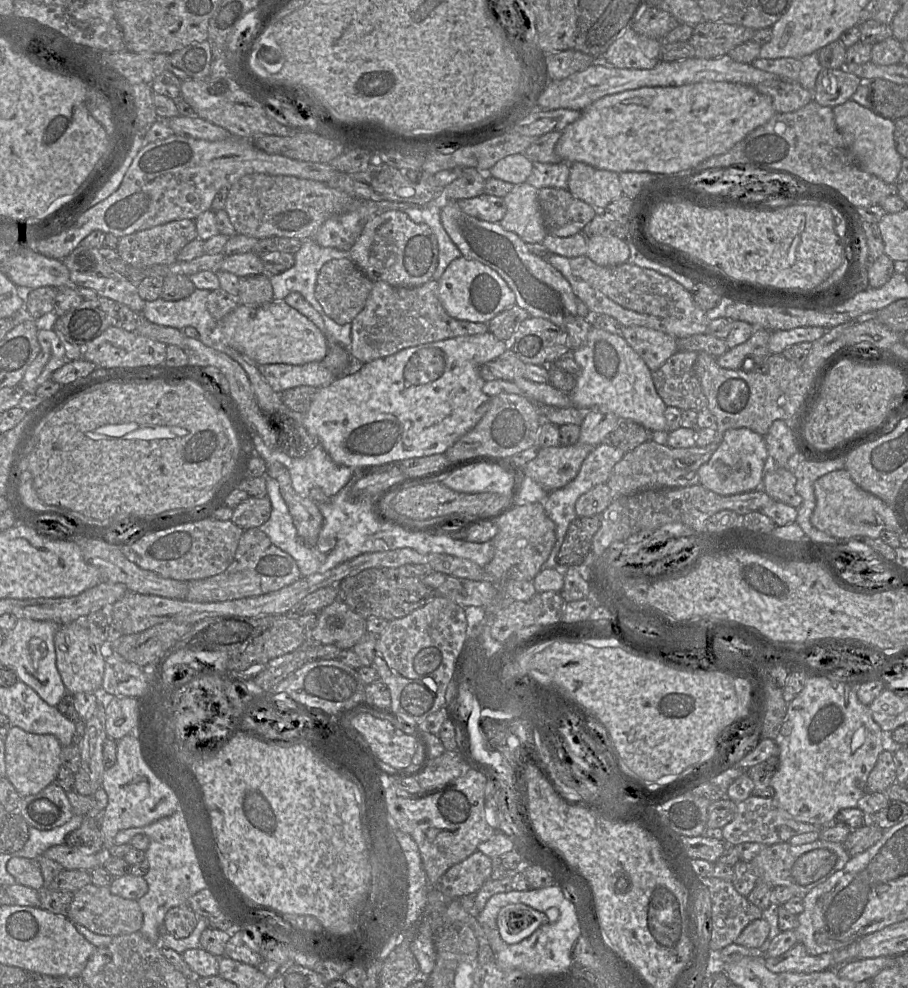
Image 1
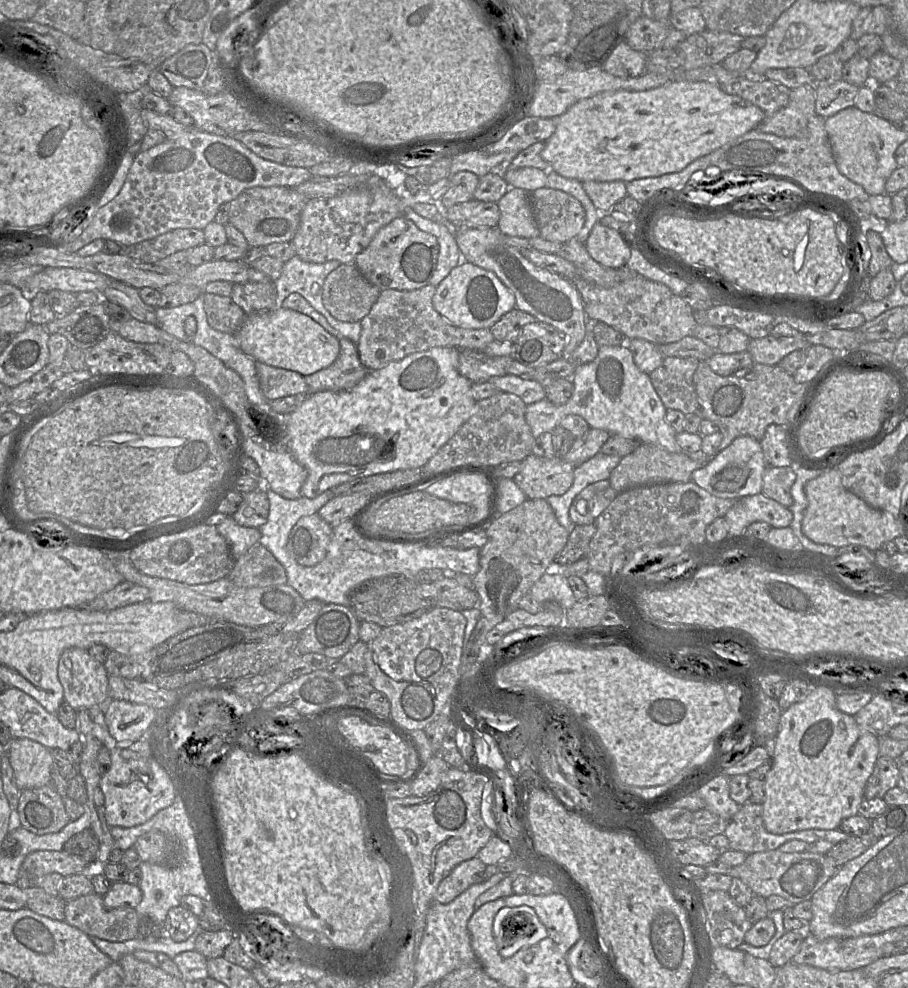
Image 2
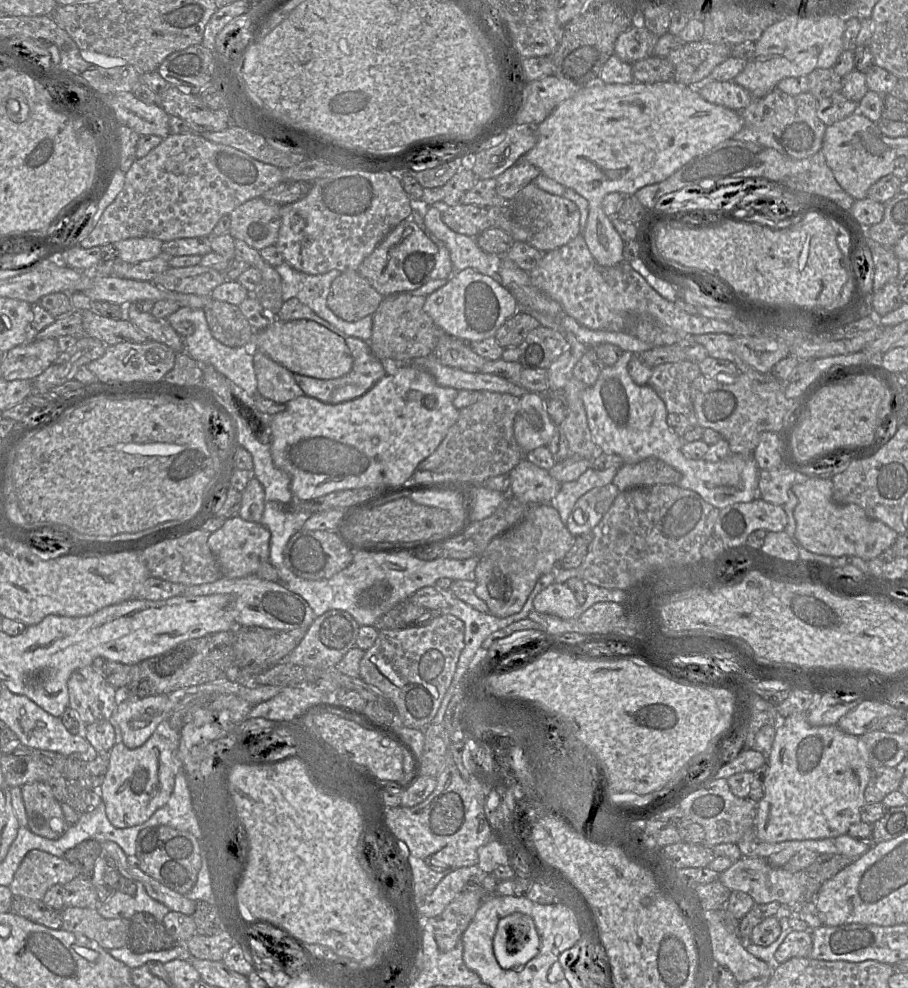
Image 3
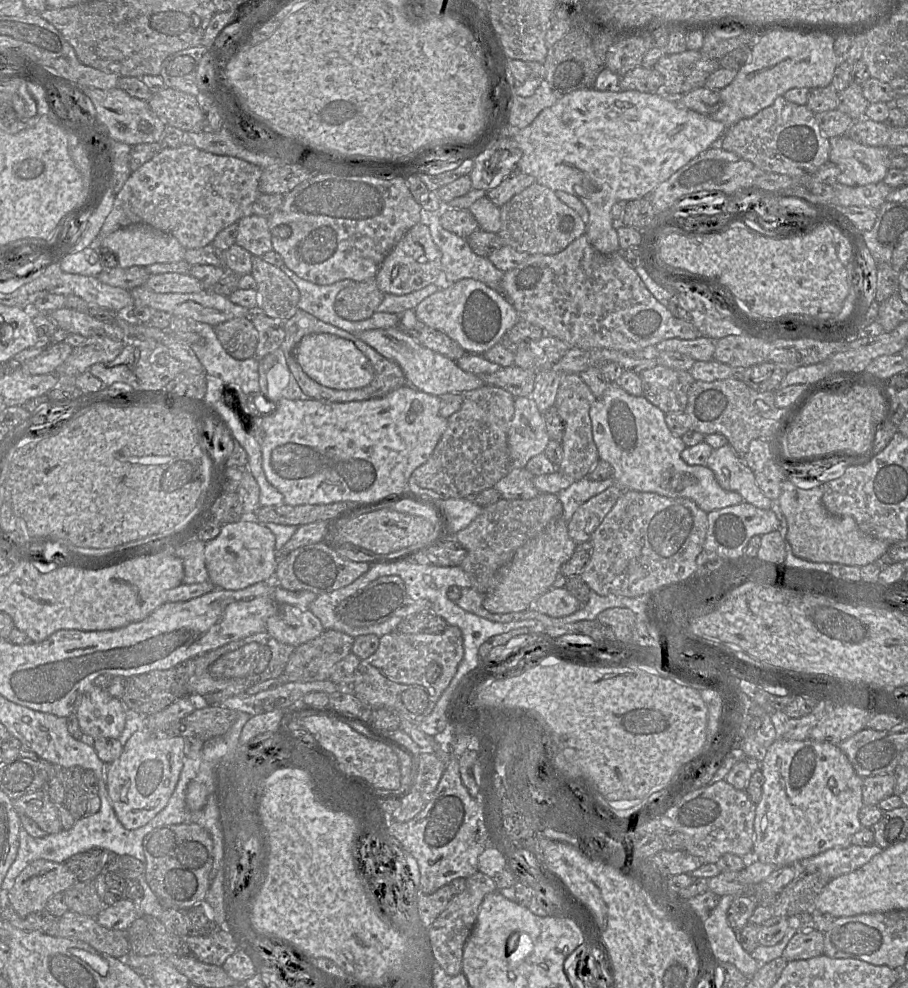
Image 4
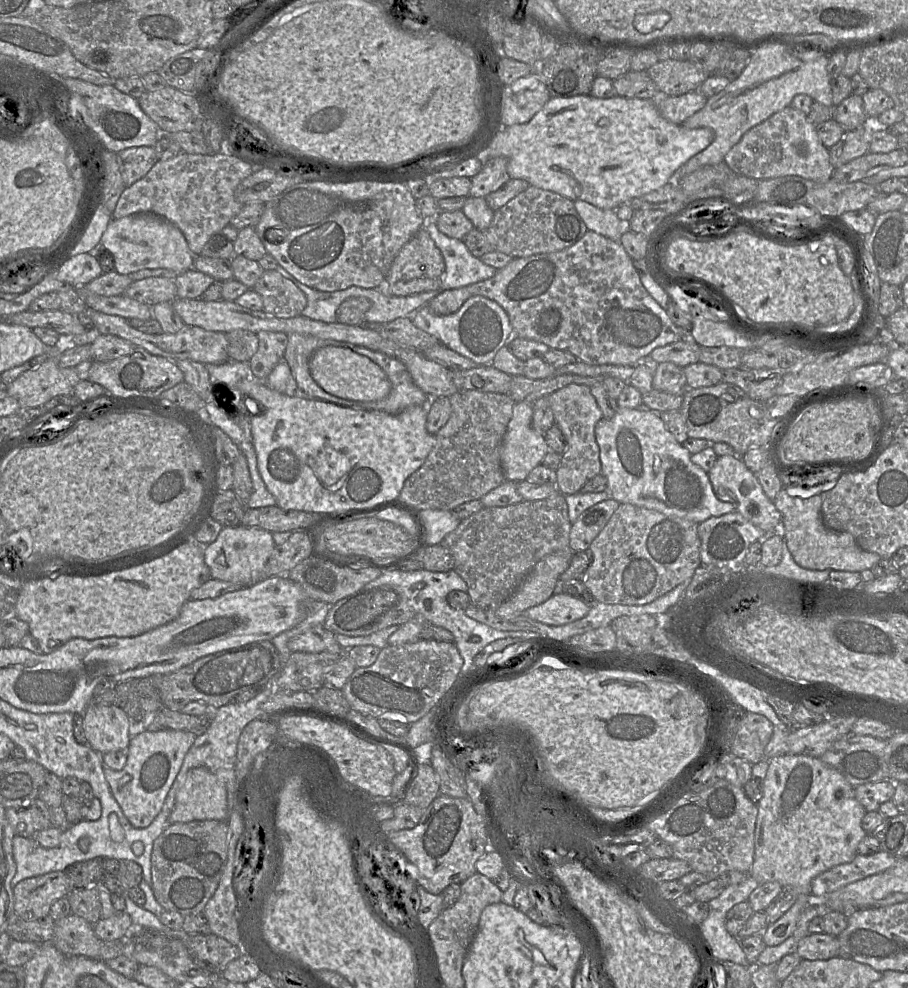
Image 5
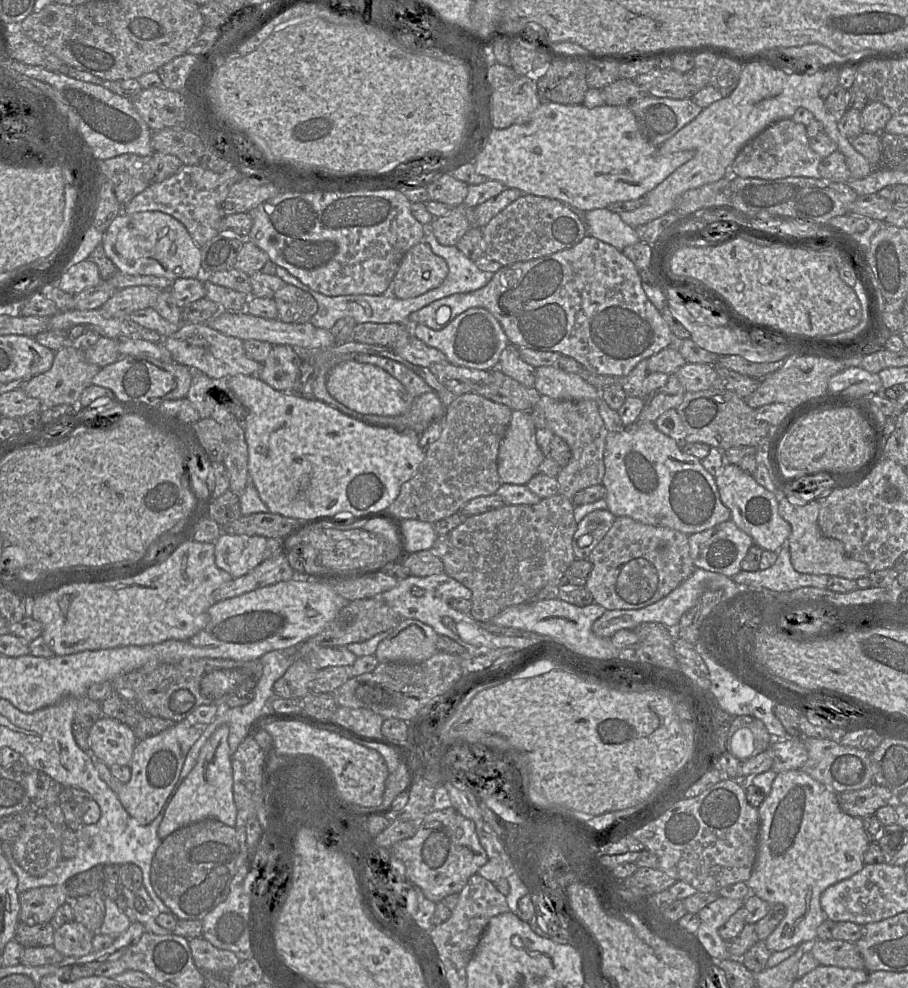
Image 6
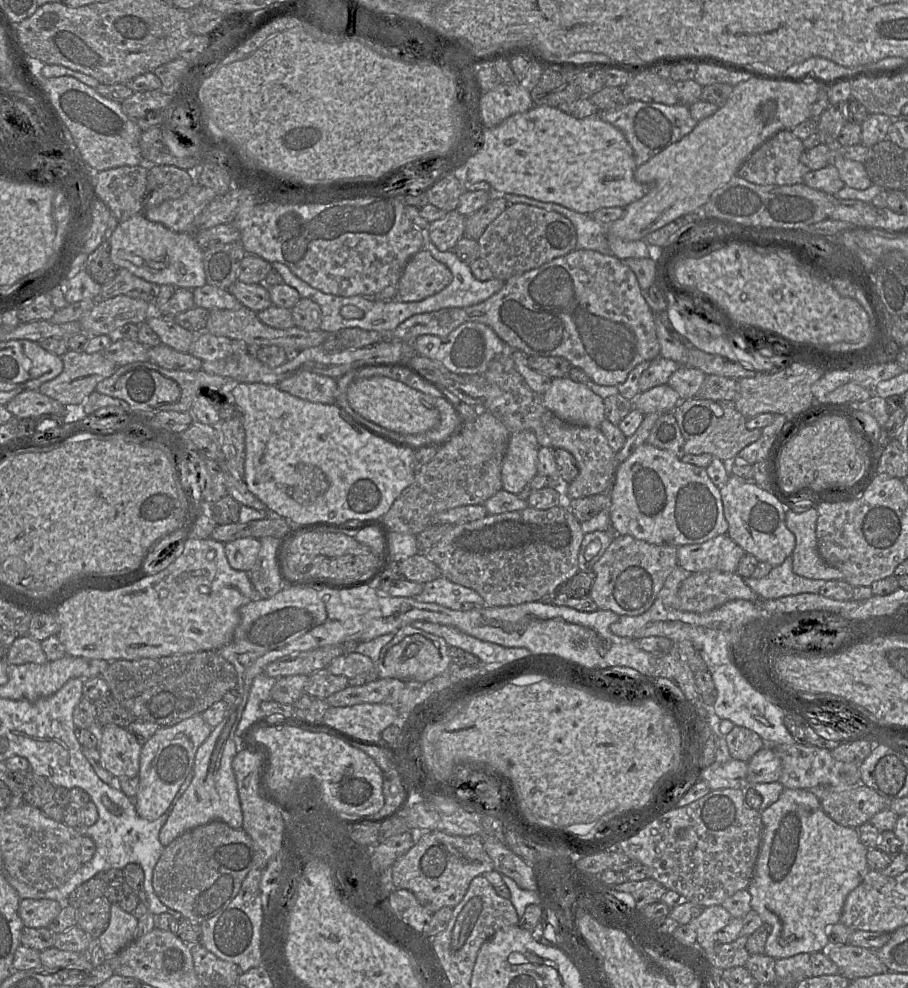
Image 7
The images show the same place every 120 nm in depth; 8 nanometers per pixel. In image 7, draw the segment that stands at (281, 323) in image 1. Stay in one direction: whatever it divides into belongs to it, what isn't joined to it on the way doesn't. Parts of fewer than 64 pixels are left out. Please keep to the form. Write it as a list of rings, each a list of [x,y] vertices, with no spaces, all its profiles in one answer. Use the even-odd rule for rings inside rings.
[[[373,376],[351,383],[347,390],[350,407],[366,420],[400,434],[419,434],[440,421],[436,398],[386,376]]]

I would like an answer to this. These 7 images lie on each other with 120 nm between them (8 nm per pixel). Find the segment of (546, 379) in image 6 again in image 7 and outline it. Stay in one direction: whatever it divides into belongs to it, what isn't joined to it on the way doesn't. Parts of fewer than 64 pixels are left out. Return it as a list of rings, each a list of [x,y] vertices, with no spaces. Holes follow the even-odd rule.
[[[569,377],[552,379],[550,388],[542,398],[546,408],[565,422],[600,428],[605,420],[604,399],[595,394],[587,384],[574,382]]]

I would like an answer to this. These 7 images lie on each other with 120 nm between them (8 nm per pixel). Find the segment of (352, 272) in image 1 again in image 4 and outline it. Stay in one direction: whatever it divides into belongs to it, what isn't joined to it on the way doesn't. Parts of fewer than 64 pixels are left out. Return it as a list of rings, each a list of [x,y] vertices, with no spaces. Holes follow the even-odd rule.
[[[374,279],[358,282],[341,290],[334,302],[335,313],[349,321],[370,318],[384,298]]]

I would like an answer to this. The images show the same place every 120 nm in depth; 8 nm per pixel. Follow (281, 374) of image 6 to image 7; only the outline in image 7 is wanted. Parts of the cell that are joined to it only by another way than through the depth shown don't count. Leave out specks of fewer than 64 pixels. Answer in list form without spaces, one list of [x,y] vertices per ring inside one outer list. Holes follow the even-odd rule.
[[[298,371],[279,382],[277,386],[282,391],[304,400],[322,404],[336,403],[336,379],[311,371]]]

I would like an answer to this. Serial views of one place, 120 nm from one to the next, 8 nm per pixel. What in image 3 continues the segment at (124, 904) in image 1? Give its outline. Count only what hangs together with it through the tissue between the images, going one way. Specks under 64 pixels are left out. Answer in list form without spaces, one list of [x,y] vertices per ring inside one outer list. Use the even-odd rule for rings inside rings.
[[[64,907],[61,911],[62,929],[78,932],[96,941],[103,949],[117,949],[127,946],[130,920],[107,919],[96,908]]]

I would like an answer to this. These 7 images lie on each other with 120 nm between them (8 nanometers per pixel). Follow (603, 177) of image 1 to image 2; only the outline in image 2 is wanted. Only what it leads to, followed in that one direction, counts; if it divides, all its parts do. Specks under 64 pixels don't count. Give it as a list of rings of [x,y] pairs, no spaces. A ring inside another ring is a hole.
[[[622,180],[582,182],[583,189],[600,213],[609,212],[612,207],[626,197],[626,182]]]

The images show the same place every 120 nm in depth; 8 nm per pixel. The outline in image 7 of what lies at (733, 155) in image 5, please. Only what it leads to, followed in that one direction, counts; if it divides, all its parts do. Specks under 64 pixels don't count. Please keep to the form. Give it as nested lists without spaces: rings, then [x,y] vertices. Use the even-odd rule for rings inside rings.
[[[781,130],[760,145],[740,166],[737,175],[748,182],[758,185],[793,185],[802,183],[805,175],[810,169],[801,162],[804,152],[803,140],[797,138],[791,130]]]

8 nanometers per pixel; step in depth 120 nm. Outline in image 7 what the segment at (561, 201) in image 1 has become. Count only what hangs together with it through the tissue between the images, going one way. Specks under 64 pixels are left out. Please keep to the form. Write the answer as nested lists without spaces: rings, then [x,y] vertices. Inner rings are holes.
[[[524,203],[509,204],[496,217],[477,240],[479,257],[485,260],[493,272],[494,278],[506,281],[510,277],[538,268],[551,260],[564,256],[576,249],[577,235],[572,222],[556,211],[547,211],[543,208]]]

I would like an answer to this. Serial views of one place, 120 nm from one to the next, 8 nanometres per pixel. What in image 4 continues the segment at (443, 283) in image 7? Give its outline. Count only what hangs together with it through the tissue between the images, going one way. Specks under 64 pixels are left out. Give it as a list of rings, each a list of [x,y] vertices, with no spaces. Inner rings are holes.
[[[418,223],[388,253],[374,280],[384,294],[412,293],[436,282],[442,271],[441,260],[442,254],[432,239],[428,225]]]

